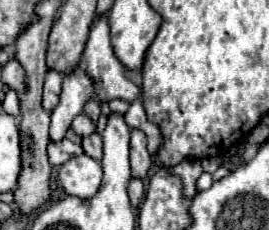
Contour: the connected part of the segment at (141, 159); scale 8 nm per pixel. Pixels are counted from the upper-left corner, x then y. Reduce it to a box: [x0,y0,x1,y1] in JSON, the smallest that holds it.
[131,128,151,174]

